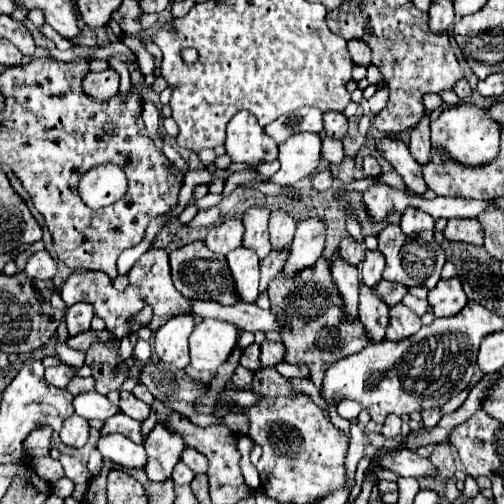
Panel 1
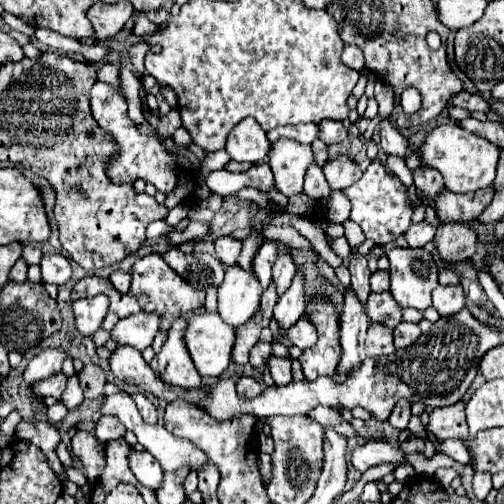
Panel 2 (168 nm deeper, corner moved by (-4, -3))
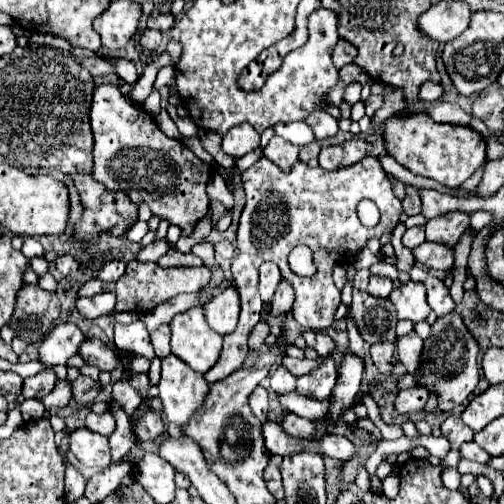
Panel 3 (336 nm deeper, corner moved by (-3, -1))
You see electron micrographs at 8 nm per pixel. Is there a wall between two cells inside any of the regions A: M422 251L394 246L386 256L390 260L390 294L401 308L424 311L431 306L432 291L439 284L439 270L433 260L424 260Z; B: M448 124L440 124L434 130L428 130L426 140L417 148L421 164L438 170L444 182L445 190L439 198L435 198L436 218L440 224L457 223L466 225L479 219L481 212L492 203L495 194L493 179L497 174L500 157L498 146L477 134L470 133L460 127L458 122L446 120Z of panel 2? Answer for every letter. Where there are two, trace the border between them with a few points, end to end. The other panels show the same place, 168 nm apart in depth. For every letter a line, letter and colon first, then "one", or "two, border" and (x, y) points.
A: one
B: two, border (491, 186), (483, 186), (480, 189), (465, 193), (454, 193), (447, 189), (445, 190)

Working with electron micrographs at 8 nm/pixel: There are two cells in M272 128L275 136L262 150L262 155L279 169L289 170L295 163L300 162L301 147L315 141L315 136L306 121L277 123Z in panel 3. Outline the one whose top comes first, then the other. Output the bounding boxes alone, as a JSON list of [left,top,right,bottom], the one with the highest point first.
[[272,121,315,146],[262,135,300,171]]

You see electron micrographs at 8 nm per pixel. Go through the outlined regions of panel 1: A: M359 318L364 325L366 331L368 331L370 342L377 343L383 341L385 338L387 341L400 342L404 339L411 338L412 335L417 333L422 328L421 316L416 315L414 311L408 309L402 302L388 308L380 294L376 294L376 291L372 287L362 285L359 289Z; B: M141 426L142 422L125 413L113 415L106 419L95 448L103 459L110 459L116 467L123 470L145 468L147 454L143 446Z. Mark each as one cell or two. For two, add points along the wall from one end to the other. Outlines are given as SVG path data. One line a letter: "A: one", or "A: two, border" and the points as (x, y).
A: two, border (389, 308), (384, 333), (385, 337)
B: two, border (101, 435), (120, 432), (134, 442), (142, 444)

